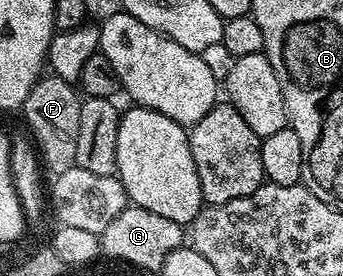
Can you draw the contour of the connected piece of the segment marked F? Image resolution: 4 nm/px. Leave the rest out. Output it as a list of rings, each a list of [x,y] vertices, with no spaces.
[[[53,73],[37,78],[36,84],[32,86],[24,102],[22,114],[28,122],[29,129],[32,130],[30,135],[39,154],[39,161],[43,170],[48,173],[52,171],[53,176],[66,173],[66,169],[76,166],[78,113],[81,102],[77,88]]]

